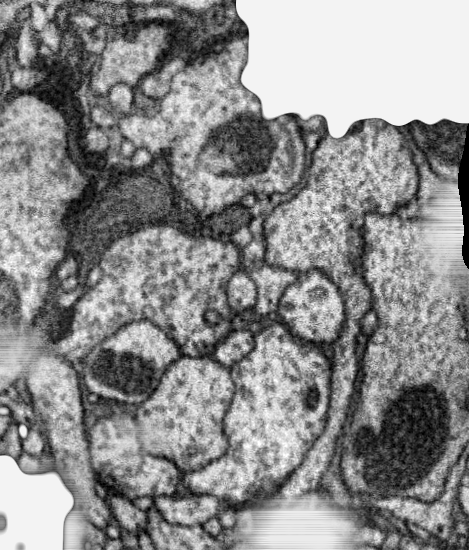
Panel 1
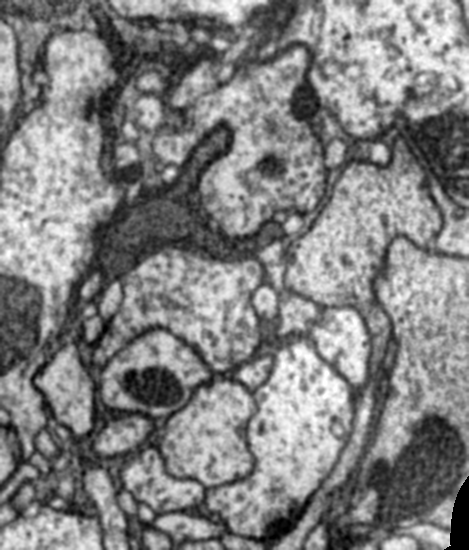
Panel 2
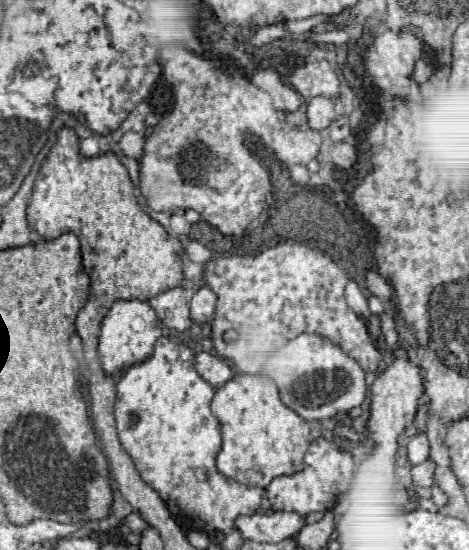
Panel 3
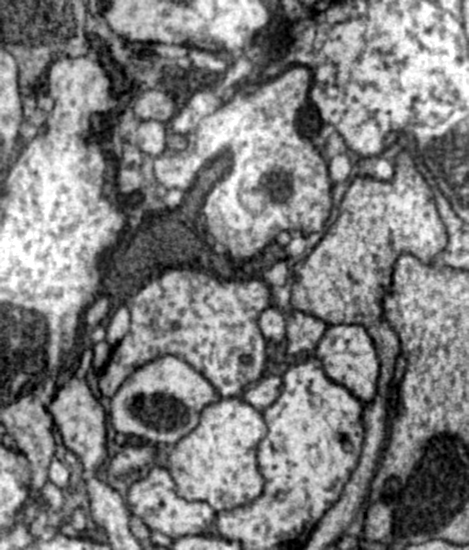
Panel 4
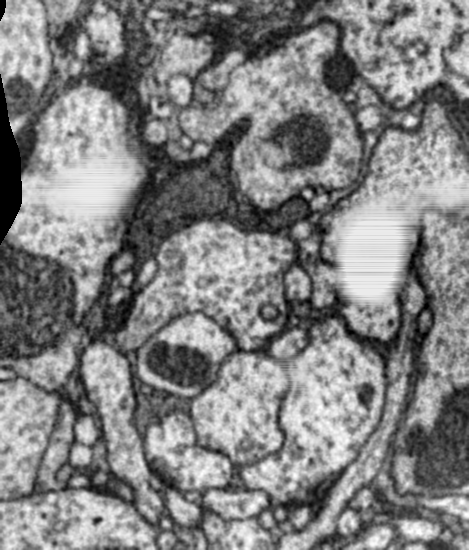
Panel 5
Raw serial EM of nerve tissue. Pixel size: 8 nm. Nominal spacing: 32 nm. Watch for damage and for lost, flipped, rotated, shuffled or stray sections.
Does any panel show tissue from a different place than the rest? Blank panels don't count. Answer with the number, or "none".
none

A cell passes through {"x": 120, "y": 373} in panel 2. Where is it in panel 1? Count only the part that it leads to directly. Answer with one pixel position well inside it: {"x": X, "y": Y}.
{"x": 127, "y": 367}

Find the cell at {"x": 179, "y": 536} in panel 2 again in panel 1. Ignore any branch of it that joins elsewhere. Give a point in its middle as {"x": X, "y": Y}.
{"x": 179, "y": 511}

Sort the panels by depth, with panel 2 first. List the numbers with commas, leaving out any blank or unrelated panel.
2, 4, 3, 5, 1

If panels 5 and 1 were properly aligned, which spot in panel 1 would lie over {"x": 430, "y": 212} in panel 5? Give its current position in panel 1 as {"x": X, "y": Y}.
{"x": 373, "y": 216}

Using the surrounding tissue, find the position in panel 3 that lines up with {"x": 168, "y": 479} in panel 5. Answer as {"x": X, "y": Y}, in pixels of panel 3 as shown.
{"x": 332, "y": 502}

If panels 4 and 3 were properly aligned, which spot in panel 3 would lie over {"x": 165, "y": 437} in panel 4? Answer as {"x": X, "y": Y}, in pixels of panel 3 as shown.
{"x": 313, "y": 413}

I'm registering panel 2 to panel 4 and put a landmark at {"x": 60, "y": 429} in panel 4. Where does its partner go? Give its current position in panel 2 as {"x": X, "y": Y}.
{"x": 51, "y": 402}

